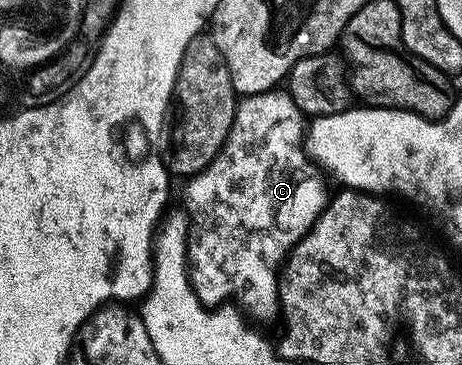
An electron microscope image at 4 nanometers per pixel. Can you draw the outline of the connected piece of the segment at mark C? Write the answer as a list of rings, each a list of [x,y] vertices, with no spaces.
[[[277,88],[267,90],[261,94],[249,94],[239,99],[236,107],[236,120],[230,128],[228,139],[224,142],[224,147],[220,150],[220,155],[207,168],[198,174],[191,175],[187,179],[188,191],[184,194],[185,200],[188,201],[186,214],[190,219],[191,225],[194,227],[194,233],[191,235],[188,248],[190,277],[196,295],[200,297],[201,302],[205,306],[215,308],[227,303],[229,300],[235,300],[249,315],[252,313],[254,317],[261,318],[264,322],[268,322],[271,318],[275,319],[277,317],[278,271],[283,266],[284,259],[287,258],[289,250],[298,244],[298,240],[302,240],[302,236],[306,236],[308,229],[316,223],[318,216],[324,211],[325,206],[330,201],[329,191],[324,191],[323,177],[325,178],[325,175],[322,173],[320,167],[311,161],[309,155],[306,153],[306,115],[303,110],[298,108],[298,104],[294,104],[291,94],[285,92],[283,89]]]

